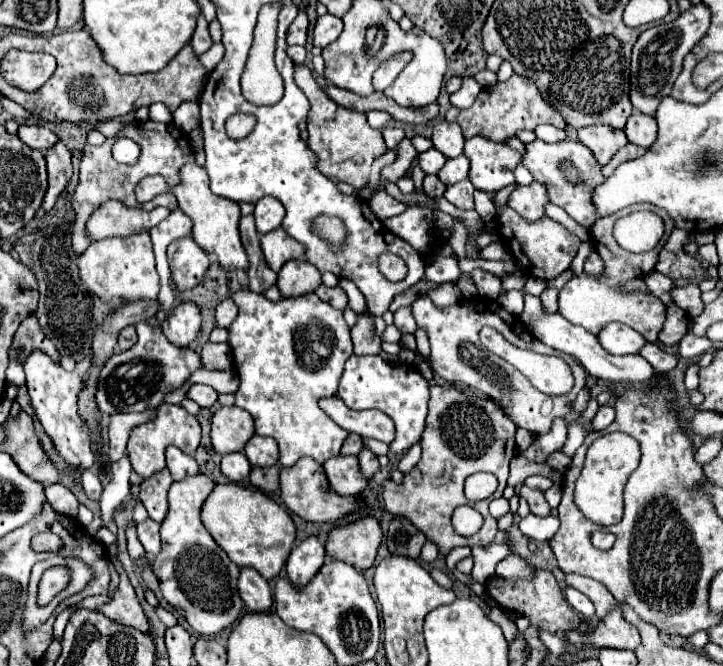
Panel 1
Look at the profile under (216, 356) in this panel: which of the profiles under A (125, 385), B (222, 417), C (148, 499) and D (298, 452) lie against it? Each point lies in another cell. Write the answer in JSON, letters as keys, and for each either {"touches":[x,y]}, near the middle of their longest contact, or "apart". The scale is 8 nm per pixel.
{"A":{"touches":[201,361]},"B":"apart","C":"apart","D":{"touches":[231,355]}}

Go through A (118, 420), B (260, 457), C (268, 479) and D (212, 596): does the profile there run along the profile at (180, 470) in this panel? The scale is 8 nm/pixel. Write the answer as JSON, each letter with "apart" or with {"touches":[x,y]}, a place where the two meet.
{"A":"apart","B":"apart","C":"apart","D":{"touches":[186,476]}}

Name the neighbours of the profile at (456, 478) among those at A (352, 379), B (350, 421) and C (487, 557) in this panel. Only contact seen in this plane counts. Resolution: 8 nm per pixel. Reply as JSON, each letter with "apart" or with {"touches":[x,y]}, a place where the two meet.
{"A":{"touches":[426,414]},"B":"apart","C":{"touches":[483,545]}}

